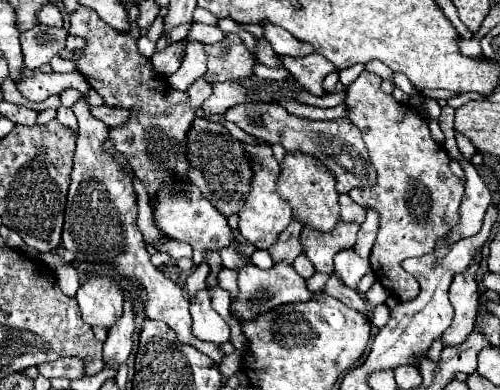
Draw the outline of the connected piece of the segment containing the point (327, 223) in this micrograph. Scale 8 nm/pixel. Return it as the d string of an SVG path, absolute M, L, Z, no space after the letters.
M301 152L285 154L281 176L277 182L277 192L283 200L287 200L293 208L293 218L303 226L309 226L319 232L331 232L339 218L339 192L335 190L335 178L313 158Z

